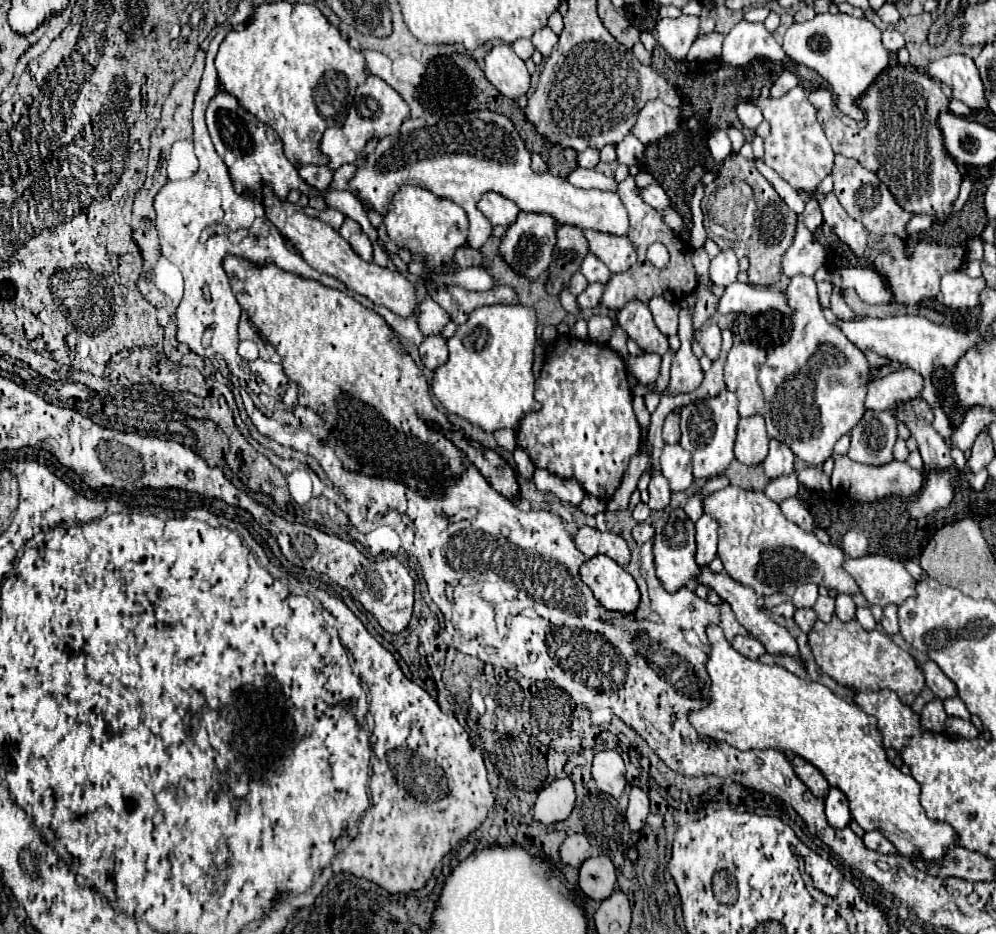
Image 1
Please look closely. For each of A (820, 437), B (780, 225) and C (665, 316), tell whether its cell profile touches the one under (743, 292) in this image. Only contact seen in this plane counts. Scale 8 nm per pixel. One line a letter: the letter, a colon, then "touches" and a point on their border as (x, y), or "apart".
A: touches (787, 303)
B: touches (760, 285)
C: apart

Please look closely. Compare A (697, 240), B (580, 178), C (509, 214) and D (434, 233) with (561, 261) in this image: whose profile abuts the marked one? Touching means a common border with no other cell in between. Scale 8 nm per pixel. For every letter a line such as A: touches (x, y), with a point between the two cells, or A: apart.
A: apart
B: apart
C: apart
D: apart

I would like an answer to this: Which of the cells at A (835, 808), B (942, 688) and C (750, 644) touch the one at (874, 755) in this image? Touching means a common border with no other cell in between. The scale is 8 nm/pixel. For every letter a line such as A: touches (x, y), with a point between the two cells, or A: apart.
A: touches (846, 798)
B: apart
C: touches (741, 653)

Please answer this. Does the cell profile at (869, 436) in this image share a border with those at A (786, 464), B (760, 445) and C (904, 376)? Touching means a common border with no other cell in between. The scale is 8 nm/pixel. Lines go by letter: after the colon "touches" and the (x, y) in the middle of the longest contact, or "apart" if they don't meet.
A: apart
B: apart
C: touches (876, 410)

